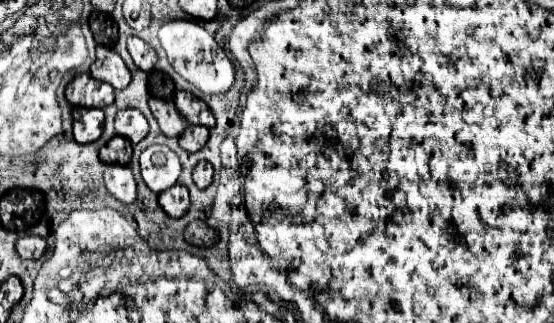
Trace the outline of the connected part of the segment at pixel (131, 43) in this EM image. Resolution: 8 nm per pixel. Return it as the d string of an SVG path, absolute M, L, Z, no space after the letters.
M131 36L127 40L127 50L129 50L135 66L141 68L141 70L151 70L157 64L155 50L147 42L143 42L141 38L137 38L137 36Z

